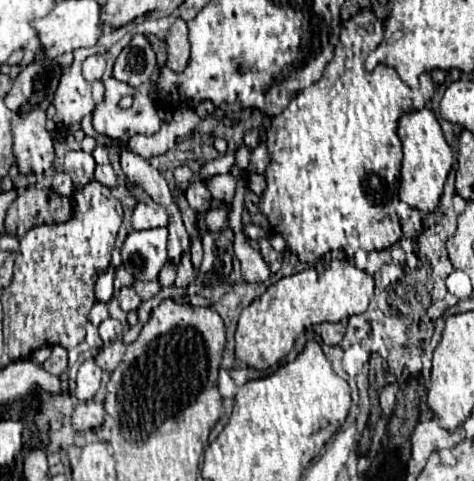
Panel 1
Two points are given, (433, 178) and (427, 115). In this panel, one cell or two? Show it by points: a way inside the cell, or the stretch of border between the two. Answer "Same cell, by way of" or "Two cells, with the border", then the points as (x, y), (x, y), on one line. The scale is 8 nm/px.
Same cell, by way of (428, 176), (428, 146)

